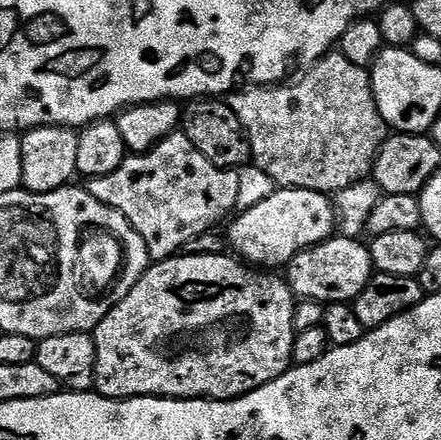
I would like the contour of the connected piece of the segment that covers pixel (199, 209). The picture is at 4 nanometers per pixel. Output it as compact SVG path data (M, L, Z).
M177 133L166 137L145 155L129 154L128 158L122 161L122 165L114 169L114 173L101 179L87 180L86 189L94 197L98 197L98 201L122 213L122 217L130 221L138 237L146 241L149 260L159 261L181 254L190 240L211 232L216 227L215 223L222 222L224 218L227 220L236 211L239 176L239 170L224 171L206 161L206 157L202 157L202 153L194 149L194 145L185 135Z

